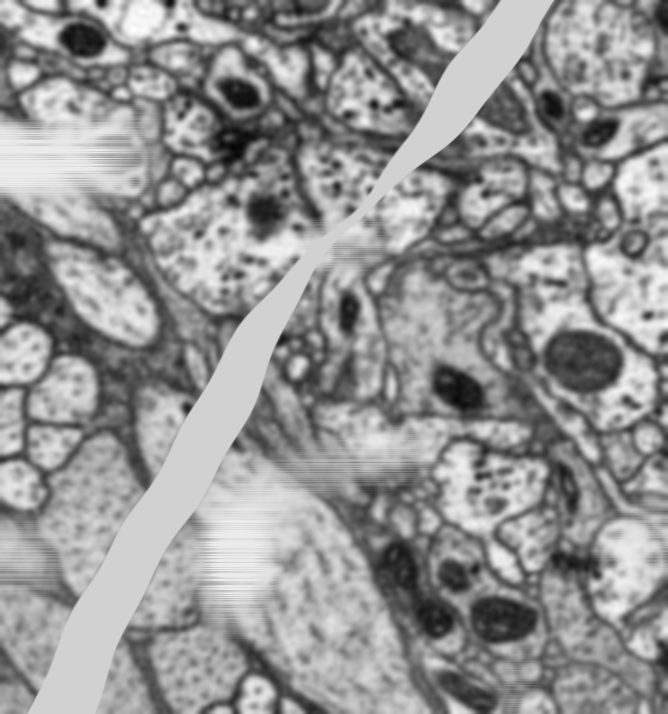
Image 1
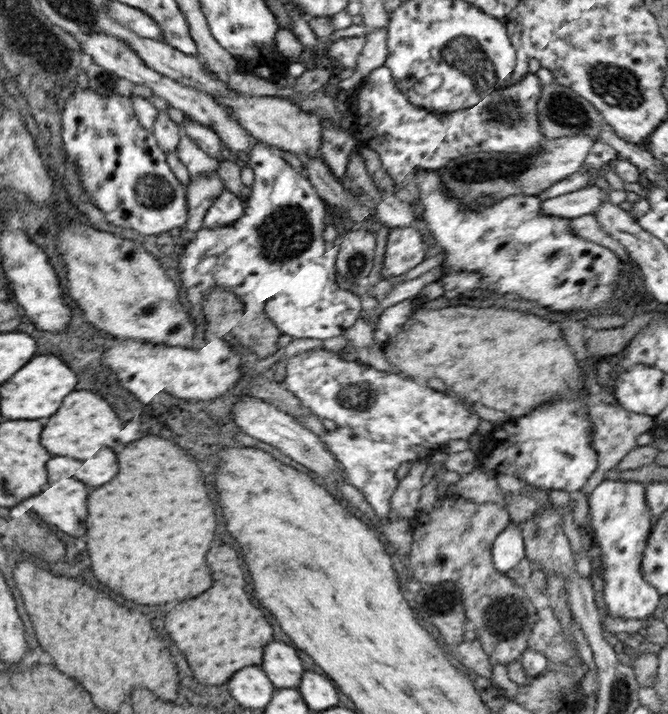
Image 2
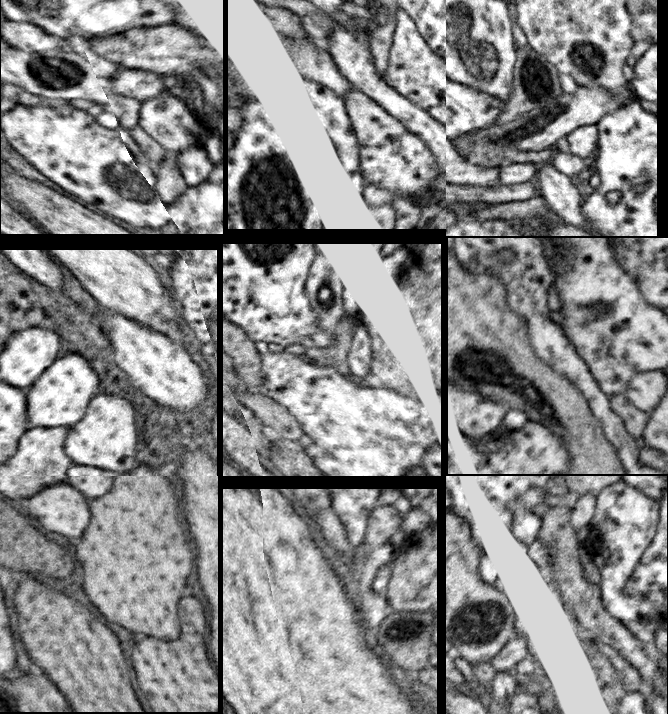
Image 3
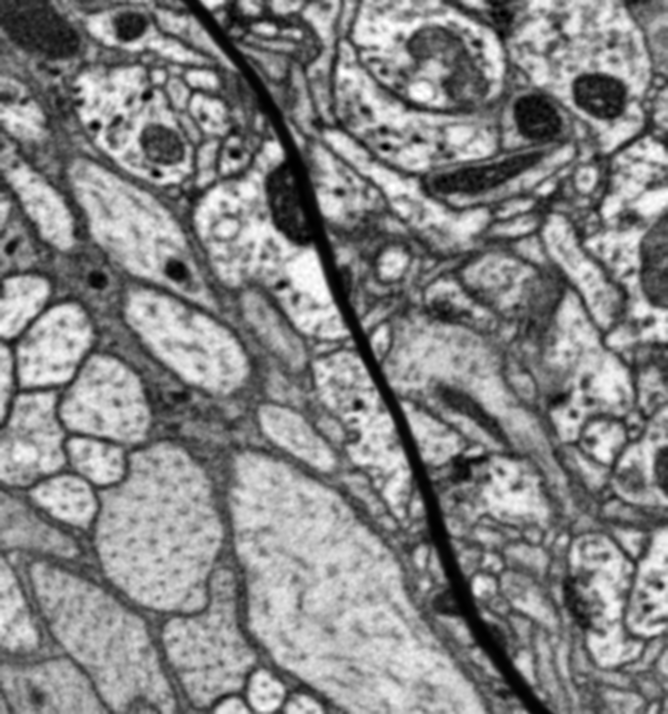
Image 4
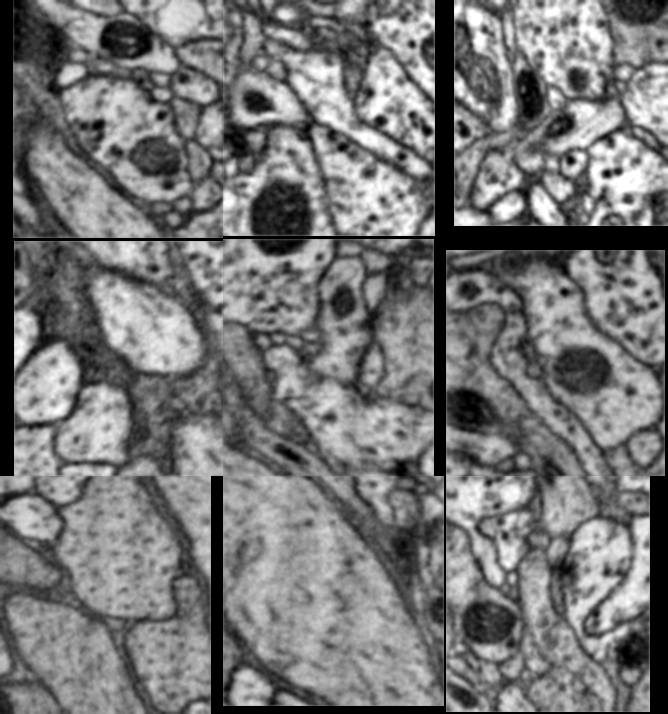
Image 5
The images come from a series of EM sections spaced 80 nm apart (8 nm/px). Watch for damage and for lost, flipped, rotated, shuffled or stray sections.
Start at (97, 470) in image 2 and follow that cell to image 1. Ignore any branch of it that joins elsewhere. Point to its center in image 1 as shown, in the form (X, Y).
(52, 447)

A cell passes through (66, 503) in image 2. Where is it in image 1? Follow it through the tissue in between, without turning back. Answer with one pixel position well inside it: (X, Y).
(18, 484)

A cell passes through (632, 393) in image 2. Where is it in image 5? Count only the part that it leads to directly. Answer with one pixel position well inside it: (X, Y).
(645, 447)

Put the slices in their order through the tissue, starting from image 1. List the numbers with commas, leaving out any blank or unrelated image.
1, 5, 3, 4, 2

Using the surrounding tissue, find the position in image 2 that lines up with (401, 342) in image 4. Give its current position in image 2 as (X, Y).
(408, 327)

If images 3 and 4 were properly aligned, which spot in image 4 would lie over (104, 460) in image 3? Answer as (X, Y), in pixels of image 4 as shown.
(100, 432)

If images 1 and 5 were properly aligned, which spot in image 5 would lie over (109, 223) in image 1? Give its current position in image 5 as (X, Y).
(136, 228)

